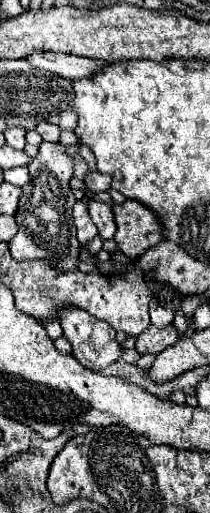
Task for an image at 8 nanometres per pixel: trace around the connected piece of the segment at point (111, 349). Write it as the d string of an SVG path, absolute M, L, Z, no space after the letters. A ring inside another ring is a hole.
M60 308L58 312L64 338L72 344L72 354L84 368L102 370L122 356L116 332L108 324L100 324L100 320L80 308ZM88 346L96 352L92 358L84 354L90 352L86 350Z

